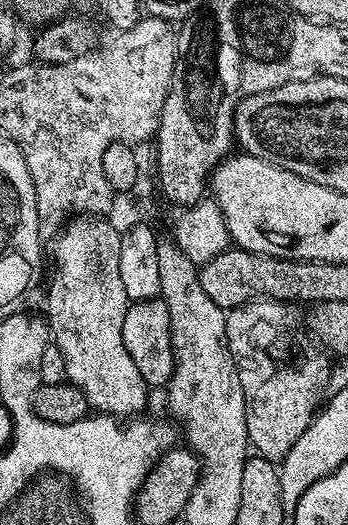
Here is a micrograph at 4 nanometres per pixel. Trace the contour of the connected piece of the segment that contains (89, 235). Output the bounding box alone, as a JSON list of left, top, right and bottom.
[46,215,150,419]

